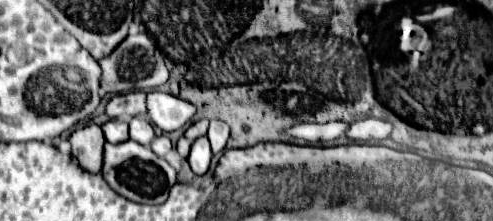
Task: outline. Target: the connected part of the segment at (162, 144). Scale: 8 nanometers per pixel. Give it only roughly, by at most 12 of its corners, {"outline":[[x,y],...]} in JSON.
{"outline":[[166,135],[155,137],[152,151],[164,157],[173,149]]}

